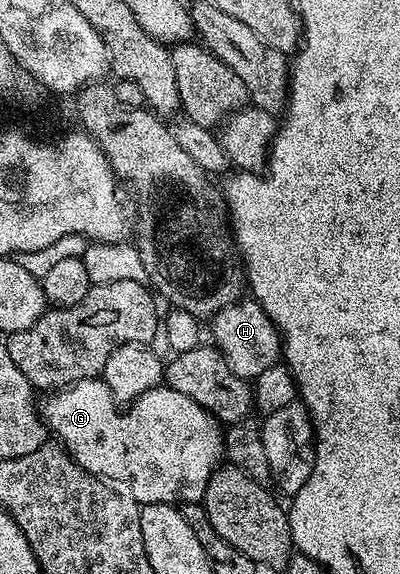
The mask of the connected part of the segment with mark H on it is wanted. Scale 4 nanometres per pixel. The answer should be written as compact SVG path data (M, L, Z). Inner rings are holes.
M247 297L219 311L210 320L214 346L225 357L229 369L237 377L254 381L265 369L281 359L281 333L275 322L267 316L265 309L254 299Z

